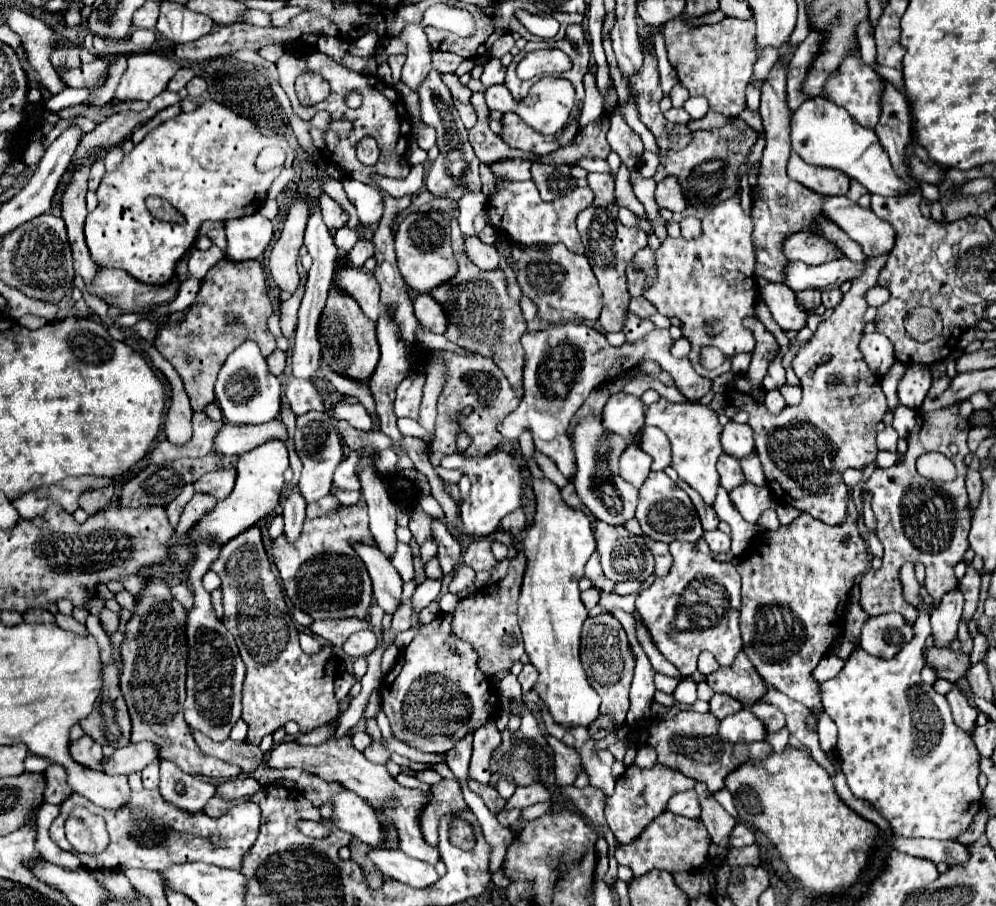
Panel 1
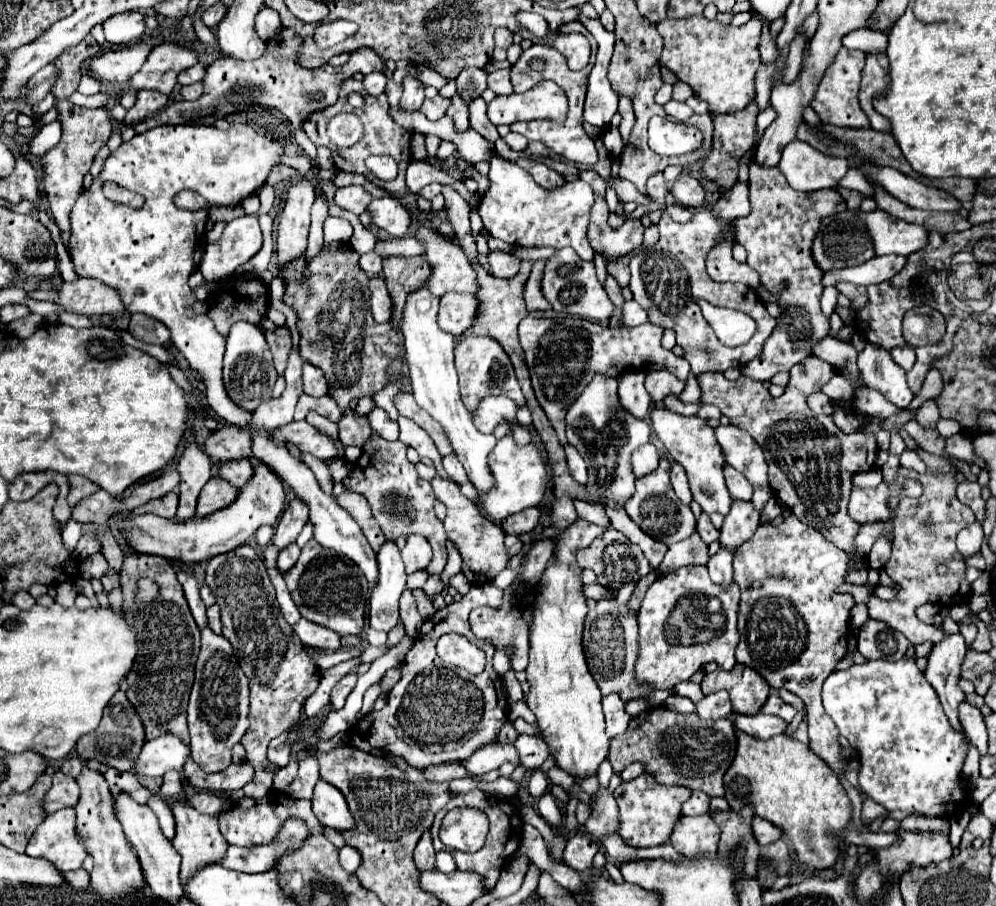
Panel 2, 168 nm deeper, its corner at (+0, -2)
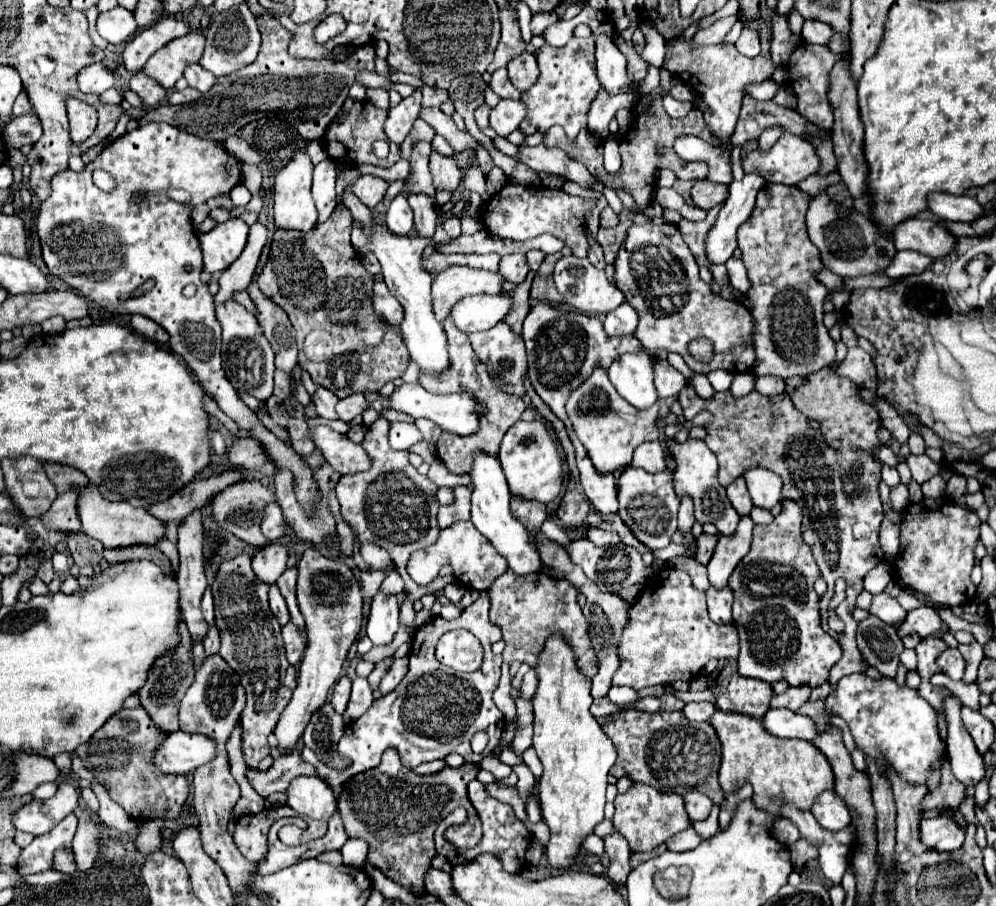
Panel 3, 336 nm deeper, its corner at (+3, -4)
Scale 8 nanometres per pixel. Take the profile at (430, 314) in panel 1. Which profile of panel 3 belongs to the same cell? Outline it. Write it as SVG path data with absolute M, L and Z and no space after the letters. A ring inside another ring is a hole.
M497 294L497 296L467 296L455 302L455 306L449 312L449 318L455 322L455 326L465 332L483 332L495 326L505 318L505 314L511 308L511 298Z

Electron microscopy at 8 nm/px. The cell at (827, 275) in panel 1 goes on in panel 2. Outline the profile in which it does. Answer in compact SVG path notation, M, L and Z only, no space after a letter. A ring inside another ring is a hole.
M888 254L888 256L876 256L874 260L868 260L866 264L846 268L846 270L834 270L824 274L824 286L836 286L838 282L852 282L860 286L880 284L890 280L894 274L898 274L906 266L906 256Z

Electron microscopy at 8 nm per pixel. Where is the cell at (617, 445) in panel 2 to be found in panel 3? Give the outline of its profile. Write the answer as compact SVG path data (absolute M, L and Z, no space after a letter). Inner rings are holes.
M595 368L593 374L567 400L567 416L573 424L573 430L599 474L617 474L617 470L629 468L635 448L645 440L659 438L657 410L657 404L647 410L637 410L623 402L609 376L599 368Z

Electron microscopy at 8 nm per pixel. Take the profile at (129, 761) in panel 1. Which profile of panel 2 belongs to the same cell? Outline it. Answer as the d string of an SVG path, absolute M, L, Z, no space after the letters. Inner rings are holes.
M164 734L148 740L134 766L136 776L164 776L170 770L182 770L190 758L190 748L176 736Z

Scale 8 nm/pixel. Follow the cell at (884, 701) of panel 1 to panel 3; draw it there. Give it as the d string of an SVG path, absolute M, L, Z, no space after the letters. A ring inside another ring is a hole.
M849 674L841 678L835 690L827 696L827 706L849 726L855 744L867 758L873 758L883 778L893 766L895 774L905 782L919 786L933 774L935 764L945 760L945 742L939 738L935 708L919 698L919 692L909 686L899 686L893 678L869 678L867 674Z

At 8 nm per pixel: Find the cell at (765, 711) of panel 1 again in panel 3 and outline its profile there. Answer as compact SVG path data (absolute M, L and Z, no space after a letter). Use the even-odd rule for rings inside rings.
M791 686L785 694L771 698L771 708L787 708L797 712L807 702L809 694L811 694L809 686L797 686L797 688Z

